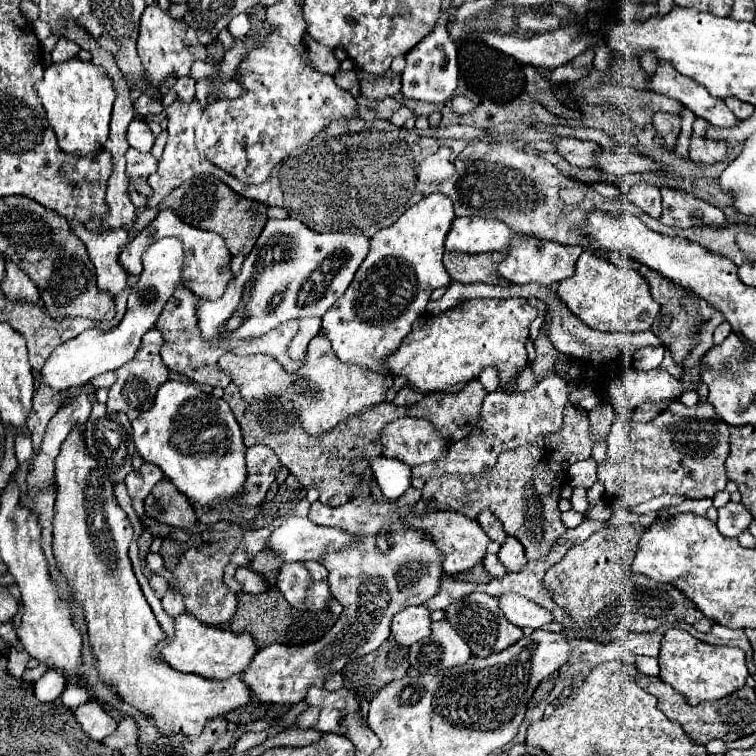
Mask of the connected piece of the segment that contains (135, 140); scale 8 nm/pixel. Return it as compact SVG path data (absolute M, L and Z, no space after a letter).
M133 119L131 125L129 125L129 131L127 131L127 141L133 149L139 149L139 151L151 151L153 143L155 143L155 135L153 131L149 129L149 125L143 121L143 119Z

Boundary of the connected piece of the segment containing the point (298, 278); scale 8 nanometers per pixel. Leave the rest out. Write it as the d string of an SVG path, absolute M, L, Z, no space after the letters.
M269 219L241 273L231 279L227 291L215 299L199 301L199 329L205 339L259 337L279 323L303 317L323 317L345 293L359 263L365 259L369 237L347 233L317 233L297 219Z

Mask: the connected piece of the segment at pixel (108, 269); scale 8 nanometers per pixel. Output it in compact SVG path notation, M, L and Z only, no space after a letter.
M71 221L69 225L73 233L87 245L89 259L93 261L97 273L97 287L109 291L111 295L121 293L127 287L127 273L119 265L117 257L127 245L127 231L111 229L97 233L89 231L81 221Z

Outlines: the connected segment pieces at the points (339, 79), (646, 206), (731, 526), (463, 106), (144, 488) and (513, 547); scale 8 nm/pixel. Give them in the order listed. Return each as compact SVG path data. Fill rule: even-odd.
M339 69L339 71L335 71L333 79L335 79L337 87L349 91L351 95L359 95L359 81L357 81L355 71L341 71L341 69Z
M637 183L631 187L631 191L627 193L627 199L635 205L639 205L645 213L659 217L661 215L661 193L659 187L651 185L651 183Z
M729 501L719 509L719 519L717 519L717 529L723 537L735 539L743 531L747 531L749 523L753 521L753 515L743 503L733 503Z
M453 97L451 99L451 107L455 113L463 115L463 113L473 113L475 111L475 103L469 101L467 97Z
M143 463L141 469L131 471L127 475L127 489L129 489L129 497L131 499L141 499L145 501L145 497L151 493L151 489L155 487L157 481L163 479L163 473L159 471L159 467L151 465L151 463Z
M507 537L507 541L503 543L501 551L497 553L497 557L507 567L507 571L519 573L527 565L527 557L525 557L525 551L523 551L523 545L515 537Z

